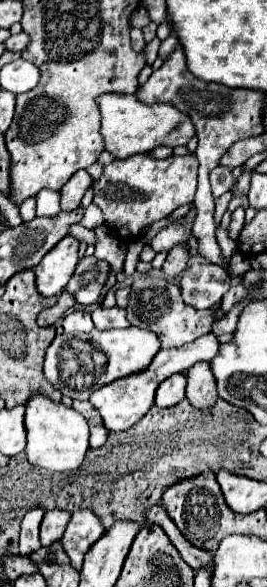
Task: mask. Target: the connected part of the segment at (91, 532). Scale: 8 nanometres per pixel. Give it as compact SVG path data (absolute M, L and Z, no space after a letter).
M75 511L71 515L71 521L65 529L65 535L61 539L65 553L69 555L71 567L81 571L85 553L93 547L93 543L105 533L101 527L101 521L97 515L91 515L91 511Z

